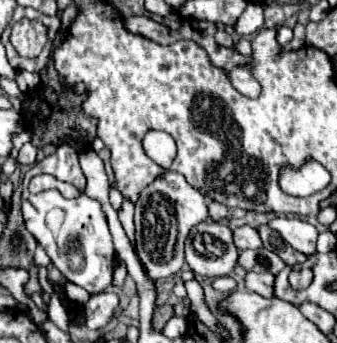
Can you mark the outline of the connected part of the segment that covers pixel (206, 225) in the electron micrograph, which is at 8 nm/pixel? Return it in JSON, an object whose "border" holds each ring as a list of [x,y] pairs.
{"border":[[[214,220],[196,224],[186,238],[186,262],[202,276],[228,276],[238,258],[238,248],[232,242],[232,232]]]}

